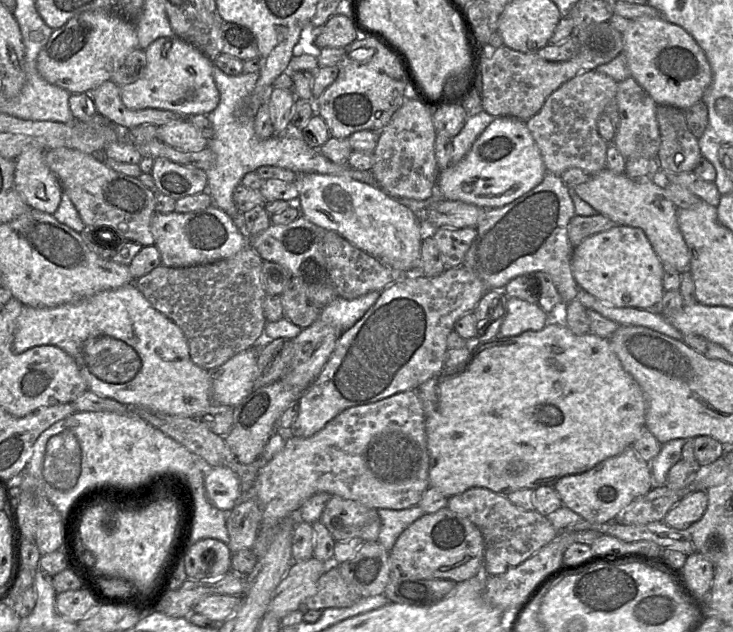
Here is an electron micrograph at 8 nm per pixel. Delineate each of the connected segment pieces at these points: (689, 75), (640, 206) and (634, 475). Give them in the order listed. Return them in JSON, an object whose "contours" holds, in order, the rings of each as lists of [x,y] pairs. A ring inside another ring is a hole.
{"contours":[[[[640,17],[630,19],[628,28],[622,32],[627,67],[631,76],[652,97],[657,105],[669,105],[685,110],[701,101],[712,82],[712,70],[708,59],[695,39],[682,27],[663,17]]],[[[605,168],[574,188],[574,192],[618,225],[640,228],[663,264],[669,264],[679,273],[690,270],[691,254],[677,221],[677,207],[667,197],[661,180],[636,181],[625,173],[616,174]]],[[[629,446],[620,454],[601,461],[586,472],[563,476],[554,483],[553,488],[562,505],[592,524],[602,524],[615,519],[633,500],[652,489],[651,470],[649,463]]]]}

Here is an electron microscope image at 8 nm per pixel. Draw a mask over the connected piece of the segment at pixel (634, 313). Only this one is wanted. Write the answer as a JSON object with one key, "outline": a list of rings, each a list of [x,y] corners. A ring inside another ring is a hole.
{"outline":[[[581,288],[578,291],[576,300],[581,302],[587,309],[593,309],[619,325],[643,326],[676,340],[684,341],[683,334],[671,325],[663,315],[654,310],[614,307],[602,302]]]}

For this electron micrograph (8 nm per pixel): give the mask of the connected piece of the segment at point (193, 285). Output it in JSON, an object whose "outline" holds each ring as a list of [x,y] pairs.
{"outline":[[[247,245],[235,255],[213,263],[178,268],[161,264],[134,280],[134,285],[156,310],[181,329],[188,341],[192,362],[205,370],[211,370],[253,347],[263,334],[267,322],[263,302],[267,294],[262,286],[262,264],[261,257]]]}

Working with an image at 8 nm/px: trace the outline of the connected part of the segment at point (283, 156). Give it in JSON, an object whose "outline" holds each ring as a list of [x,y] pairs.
{"outline":[[[213,66],[213,78],[220,93],[217,107],[207,114],[212,124],[213,135],[208,147],[215,153],[215,165],[205,171],[208,192],[216,205],[229,217],[238,215],[239,211],[233,202],[234,189],[241,183],[245,174],[265,165],[289,169],[297,174],[320,173],[342,176],[343,165],[331,162],[320,154],[319,149],[310,148],[300,136],[300,132],[288,131],[283,135],[273,135],[259,139],[254,130],[254,118],[248,107],[248,97],[252,94],[259,72],[227,75],[217,66]]]}

